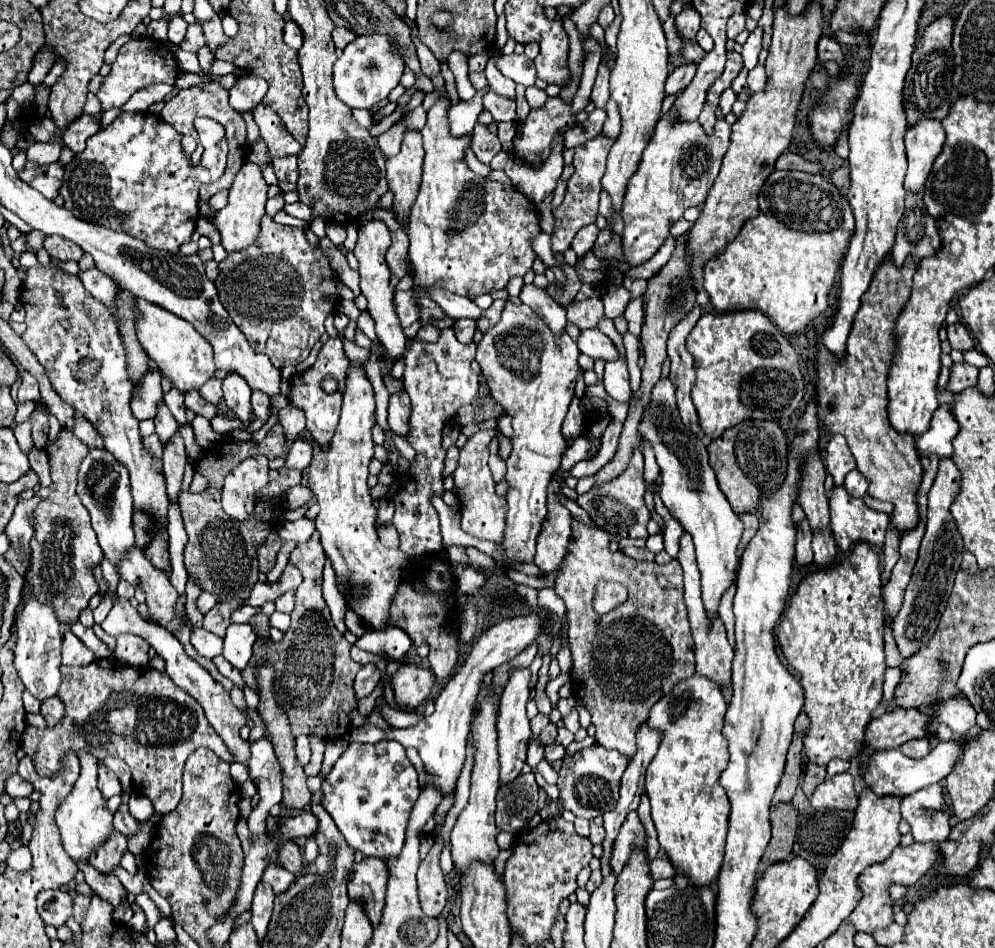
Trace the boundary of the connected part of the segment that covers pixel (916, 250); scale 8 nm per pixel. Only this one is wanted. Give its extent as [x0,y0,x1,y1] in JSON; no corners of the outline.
[892,193,940,265]

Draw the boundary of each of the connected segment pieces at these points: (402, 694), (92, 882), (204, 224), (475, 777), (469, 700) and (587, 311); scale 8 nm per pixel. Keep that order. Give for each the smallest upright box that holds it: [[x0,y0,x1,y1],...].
[[392,663,434,709],[76,861,126,907],[196,217,220,245],[450,695,500,873],[342,613,542,795],[566,297,604,329]]

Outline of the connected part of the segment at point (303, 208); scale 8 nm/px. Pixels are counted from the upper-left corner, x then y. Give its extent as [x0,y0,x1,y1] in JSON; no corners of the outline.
[284,203,312,221]

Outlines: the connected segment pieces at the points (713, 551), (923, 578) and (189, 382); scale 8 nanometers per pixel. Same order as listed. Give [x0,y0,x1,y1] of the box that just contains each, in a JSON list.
[[638,379,744,615],[892,459,964,657],[136,301,216,393]]

